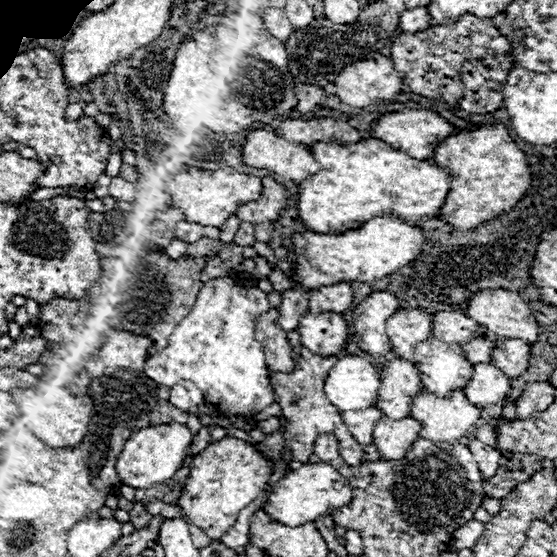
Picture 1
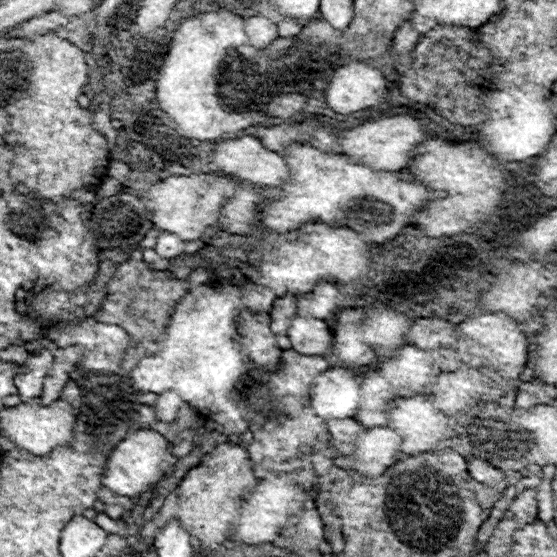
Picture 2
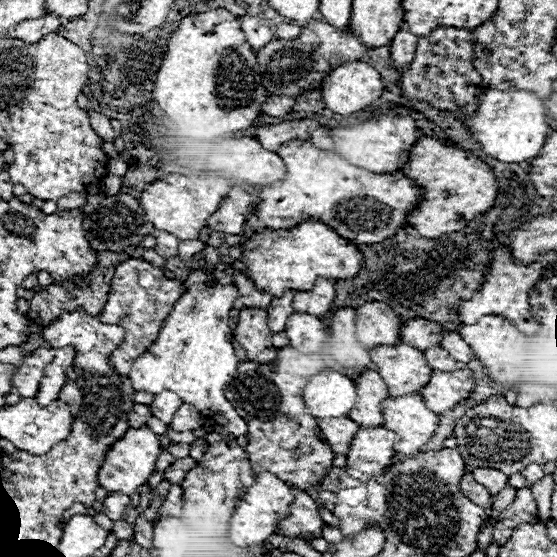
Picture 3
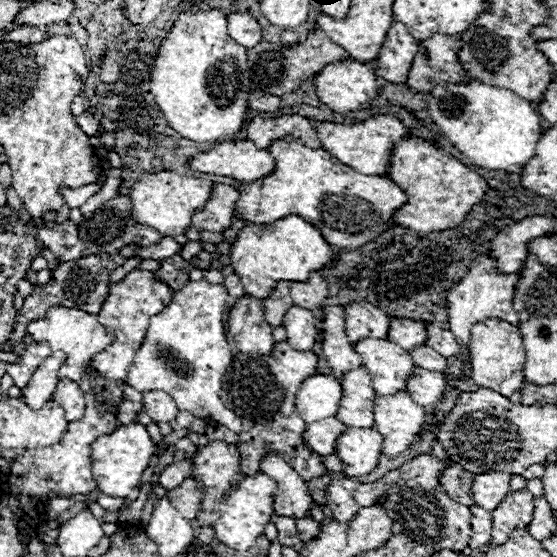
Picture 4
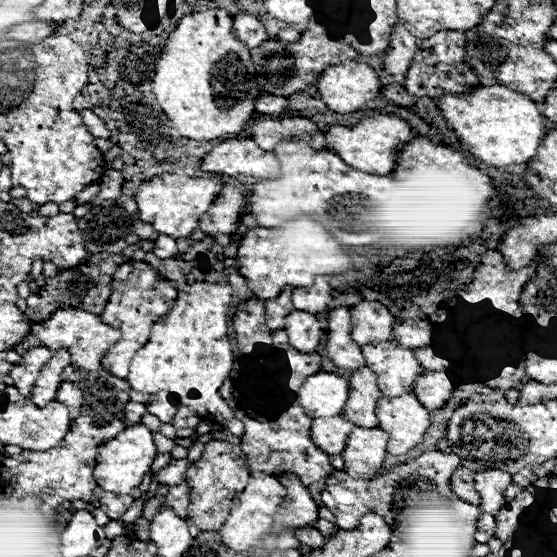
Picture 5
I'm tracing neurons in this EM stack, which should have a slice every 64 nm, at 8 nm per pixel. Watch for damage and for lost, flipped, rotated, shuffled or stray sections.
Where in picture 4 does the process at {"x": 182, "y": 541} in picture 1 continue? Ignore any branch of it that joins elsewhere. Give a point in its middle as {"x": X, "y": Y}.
{"x": 174, "y": 534}

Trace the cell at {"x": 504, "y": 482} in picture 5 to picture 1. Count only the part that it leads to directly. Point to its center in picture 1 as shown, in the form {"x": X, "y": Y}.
{"x": 489, "y": 460}

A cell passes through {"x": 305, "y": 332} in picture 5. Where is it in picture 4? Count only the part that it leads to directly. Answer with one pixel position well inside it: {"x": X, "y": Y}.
{"x": 302, "y": 332}

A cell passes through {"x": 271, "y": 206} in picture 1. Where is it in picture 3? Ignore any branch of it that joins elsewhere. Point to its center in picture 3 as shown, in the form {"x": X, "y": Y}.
{"x": 233, "y": 215}

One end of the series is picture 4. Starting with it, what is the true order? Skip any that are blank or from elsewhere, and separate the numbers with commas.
4, 5, 3, 2, 1

